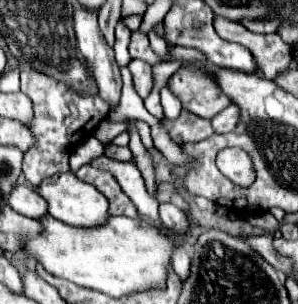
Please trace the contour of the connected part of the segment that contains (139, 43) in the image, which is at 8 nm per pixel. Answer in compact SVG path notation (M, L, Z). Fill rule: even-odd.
M133 31L133 33L131 33L129 53L131 53L133 59L143 59L143 61L147 61L147 63L151 63L151 65L157 65L157 63L161 63L161 61L175 61L175 57L173 57L171 53L167 53L165 57L159 57L159 55L151 49L147 35L141 33L141 31Z

